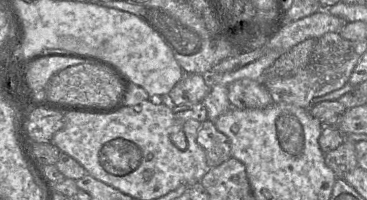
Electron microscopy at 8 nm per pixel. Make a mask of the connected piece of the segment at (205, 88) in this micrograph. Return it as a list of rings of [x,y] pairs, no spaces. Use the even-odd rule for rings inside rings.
[[[185,73],[167,95],[173,106],[202,102],[210,91],[207,76],[197,73]]]

